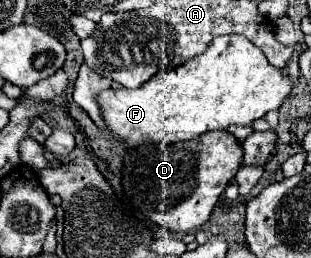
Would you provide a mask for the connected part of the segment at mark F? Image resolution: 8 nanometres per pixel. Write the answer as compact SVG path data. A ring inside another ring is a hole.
M225 34L217 36L203 54L179 64L177 68L151 76L151 80L141 88L135 90L109 88L97 96L97 102L101 104L101 112L113 136L121 138L129 146L147 142L173 144L193 140L209 130L225 130L231 124L249 126L253 120L263 118L269 110L277 110L287 100L291 90L293 90L291 76L285 70L269 64L265 54L253 42L249 42L241 34Z

